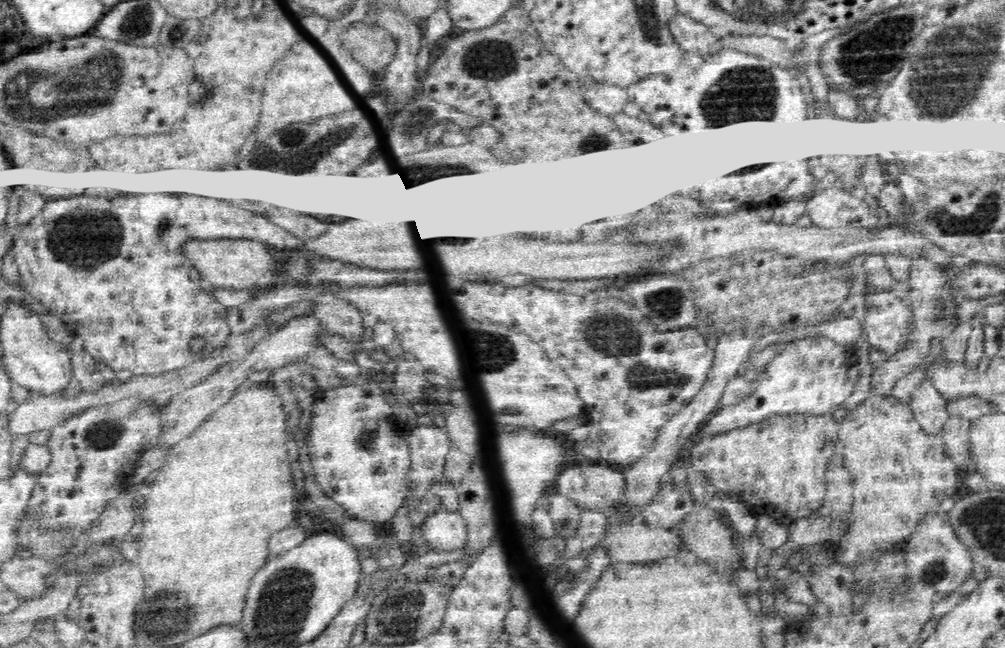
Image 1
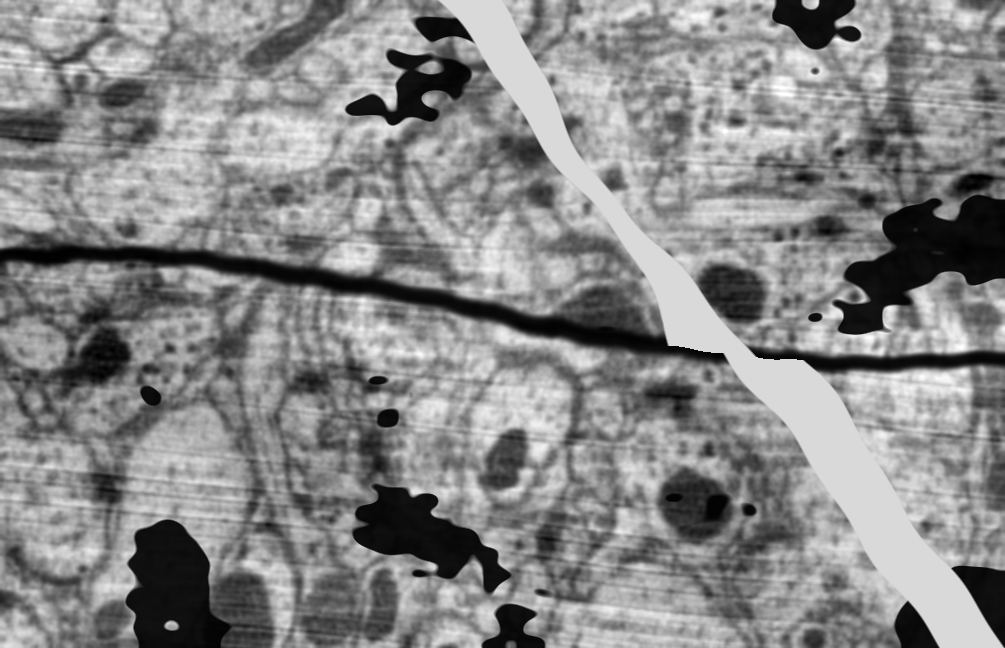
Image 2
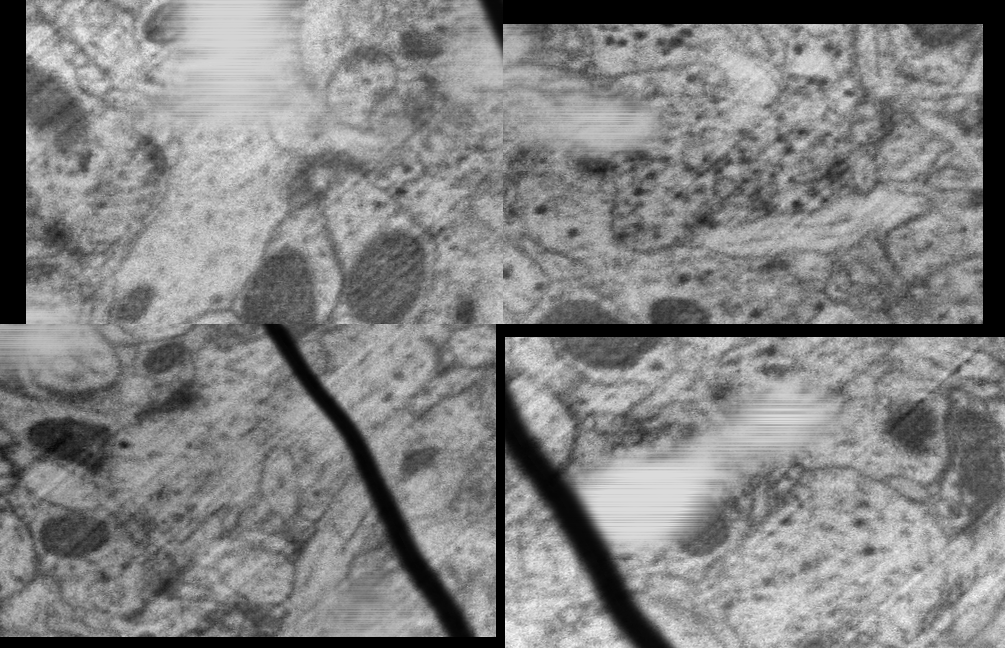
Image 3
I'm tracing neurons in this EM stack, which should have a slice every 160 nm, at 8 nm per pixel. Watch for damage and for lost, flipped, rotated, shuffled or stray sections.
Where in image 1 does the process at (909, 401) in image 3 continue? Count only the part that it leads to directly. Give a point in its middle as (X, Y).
(898, 475)

